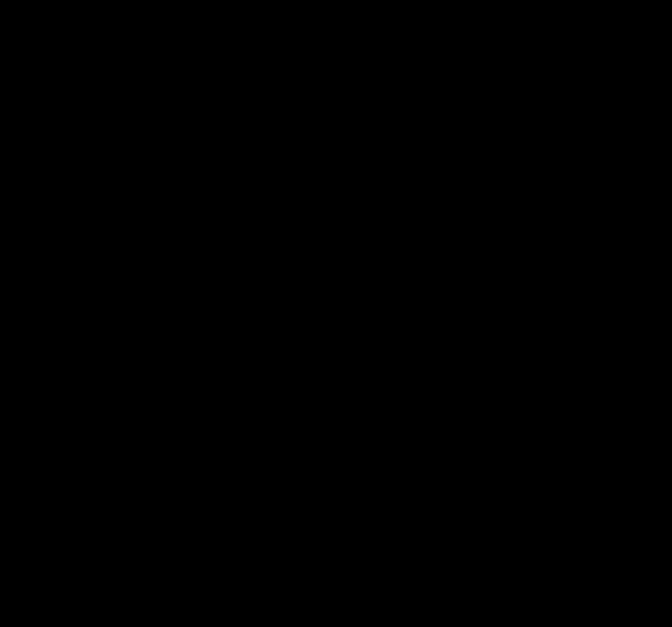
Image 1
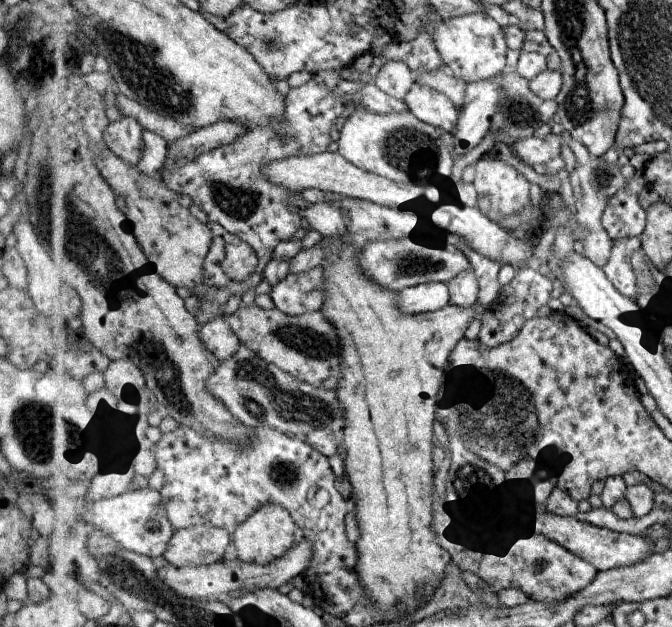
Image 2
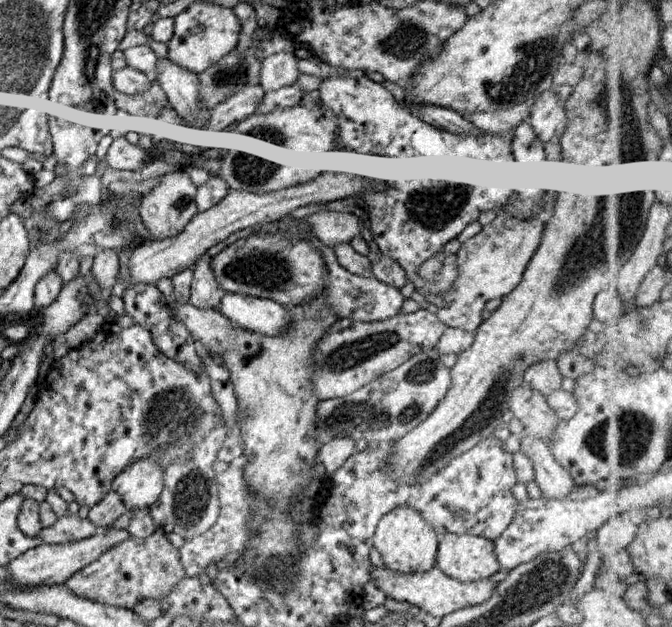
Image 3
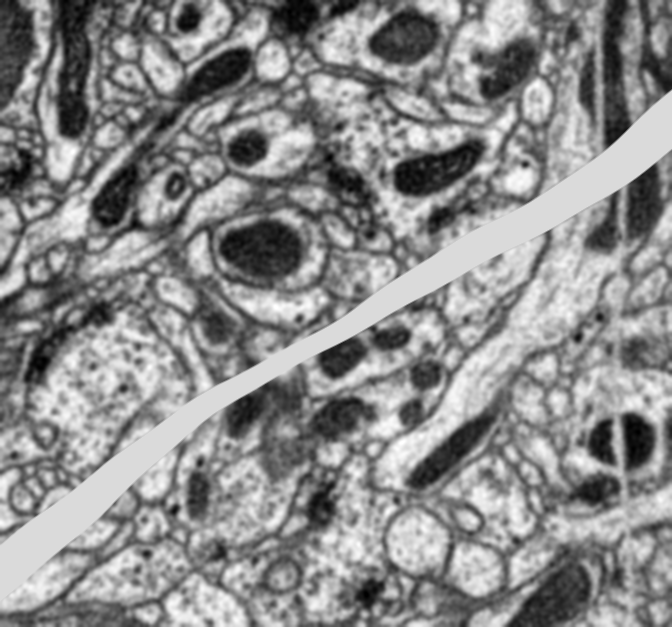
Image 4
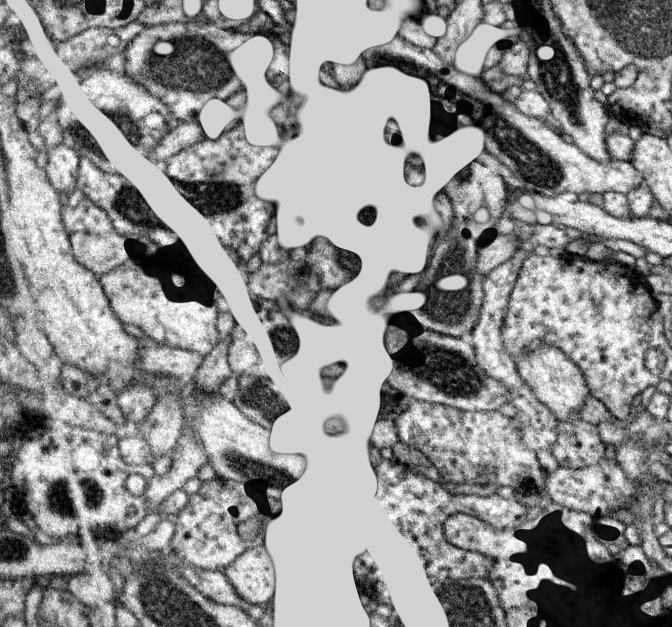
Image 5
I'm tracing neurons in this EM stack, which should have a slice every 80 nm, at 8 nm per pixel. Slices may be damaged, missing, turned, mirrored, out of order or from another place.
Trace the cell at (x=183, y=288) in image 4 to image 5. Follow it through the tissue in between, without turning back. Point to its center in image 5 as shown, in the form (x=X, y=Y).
(x=499, y=250)

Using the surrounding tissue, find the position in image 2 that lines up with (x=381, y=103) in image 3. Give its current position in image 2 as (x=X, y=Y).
(x=291, y=109)

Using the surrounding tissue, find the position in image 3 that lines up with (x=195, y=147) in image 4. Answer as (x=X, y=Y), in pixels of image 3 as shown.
(x=204, y=168)

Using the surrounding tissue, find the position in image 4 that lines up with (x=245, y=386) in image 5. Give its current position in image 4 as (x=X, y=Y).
(x=432, y=370)

